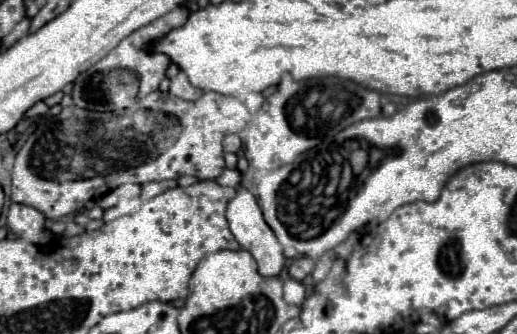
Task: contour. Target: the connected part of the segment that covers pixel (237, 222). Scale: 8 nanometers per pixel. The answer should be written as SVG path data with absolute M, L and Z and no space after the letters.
M242 184L236 186L236 196L228 202L226 220L230 224L230 232L234 234L236 242L244 250L248 250L254 256L254 260L258 262L258 272L262 276L278 276L282 272L282 268L284 268L284 262L286 262L284 256L282 256L282 246L278 244L276 234L272 232L272 228L266 224L256 198Z

